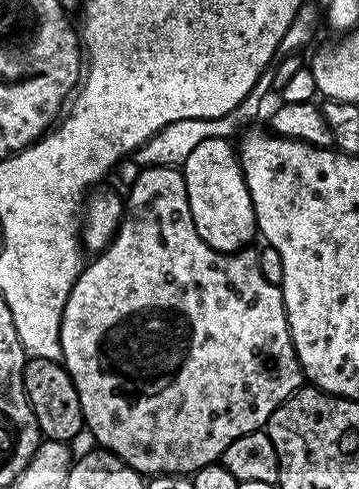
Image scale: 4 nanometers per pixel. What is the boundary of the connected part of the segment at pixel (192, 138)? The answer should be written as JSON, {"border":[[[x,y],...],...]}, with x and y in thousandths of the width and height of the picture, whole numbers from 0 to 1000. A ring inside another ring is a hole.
{"border":[[[760,135],[741,137],[735,149],[716,160],[713,174],[680,202],[652,223],[613,241],[513,241],[510,247],[485,247],[462,256],[457,264],[440,266],[426,280],[415,282],[401,297],[384,301],[368,325],[379,329],[387,344],[401,342],[501,342],[518,331],[524,315],[557,297],[560,288],[585,284],[655,282],[669,270],[694,262],[699,252],[724,231],[730,211],[749,190],[760,184],[766,166],[766,145]],[[657,274],[657,276],[655,276]],[[655,276],[655,278],[652,278]]]}

